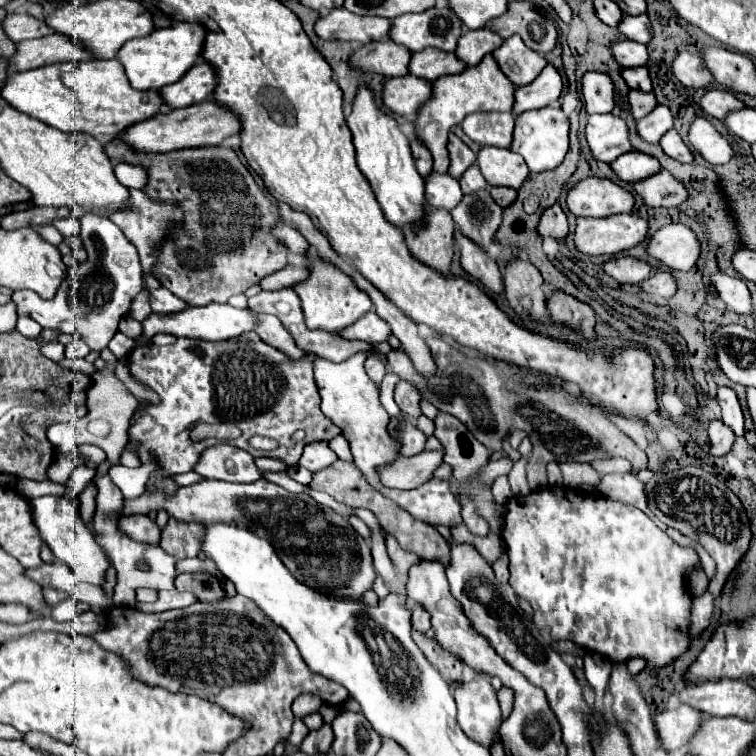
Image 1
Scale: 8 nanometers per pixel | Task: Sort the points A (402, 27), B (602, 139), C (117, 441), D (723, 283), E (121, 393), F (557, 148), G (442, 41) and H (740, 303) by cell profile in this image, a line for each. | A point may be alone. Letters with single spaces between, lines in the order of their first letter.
A G
B
C E
D H
F

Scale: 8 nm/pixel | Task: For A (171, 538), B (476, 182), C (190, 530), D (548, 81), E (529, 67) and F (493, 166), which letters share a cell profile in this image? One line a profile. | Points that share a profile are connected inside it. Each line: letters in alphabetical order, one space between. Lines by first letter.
A C
B
D
E
F

